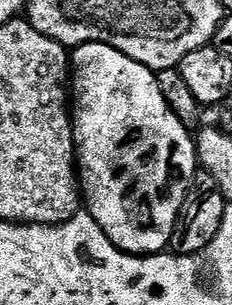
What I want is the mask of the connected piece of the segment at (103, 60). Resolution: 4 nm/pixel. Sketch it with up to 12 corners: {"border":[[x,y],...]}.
{"border":[[70,54],[87,213],[128,254],[169,249],[196,143],[150,68]]}

